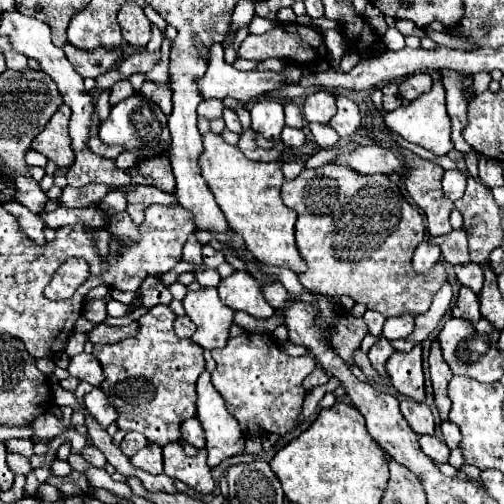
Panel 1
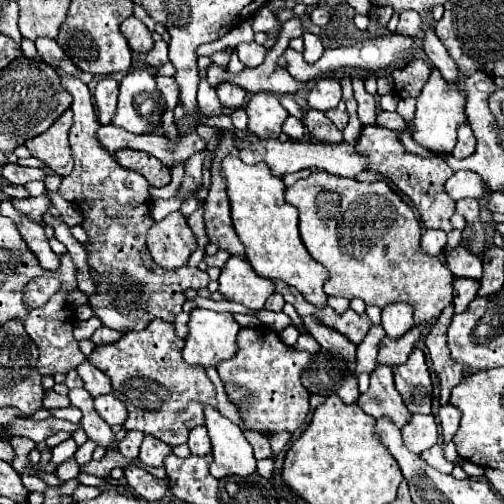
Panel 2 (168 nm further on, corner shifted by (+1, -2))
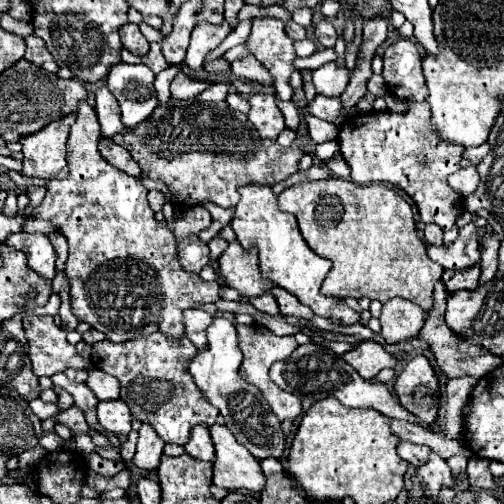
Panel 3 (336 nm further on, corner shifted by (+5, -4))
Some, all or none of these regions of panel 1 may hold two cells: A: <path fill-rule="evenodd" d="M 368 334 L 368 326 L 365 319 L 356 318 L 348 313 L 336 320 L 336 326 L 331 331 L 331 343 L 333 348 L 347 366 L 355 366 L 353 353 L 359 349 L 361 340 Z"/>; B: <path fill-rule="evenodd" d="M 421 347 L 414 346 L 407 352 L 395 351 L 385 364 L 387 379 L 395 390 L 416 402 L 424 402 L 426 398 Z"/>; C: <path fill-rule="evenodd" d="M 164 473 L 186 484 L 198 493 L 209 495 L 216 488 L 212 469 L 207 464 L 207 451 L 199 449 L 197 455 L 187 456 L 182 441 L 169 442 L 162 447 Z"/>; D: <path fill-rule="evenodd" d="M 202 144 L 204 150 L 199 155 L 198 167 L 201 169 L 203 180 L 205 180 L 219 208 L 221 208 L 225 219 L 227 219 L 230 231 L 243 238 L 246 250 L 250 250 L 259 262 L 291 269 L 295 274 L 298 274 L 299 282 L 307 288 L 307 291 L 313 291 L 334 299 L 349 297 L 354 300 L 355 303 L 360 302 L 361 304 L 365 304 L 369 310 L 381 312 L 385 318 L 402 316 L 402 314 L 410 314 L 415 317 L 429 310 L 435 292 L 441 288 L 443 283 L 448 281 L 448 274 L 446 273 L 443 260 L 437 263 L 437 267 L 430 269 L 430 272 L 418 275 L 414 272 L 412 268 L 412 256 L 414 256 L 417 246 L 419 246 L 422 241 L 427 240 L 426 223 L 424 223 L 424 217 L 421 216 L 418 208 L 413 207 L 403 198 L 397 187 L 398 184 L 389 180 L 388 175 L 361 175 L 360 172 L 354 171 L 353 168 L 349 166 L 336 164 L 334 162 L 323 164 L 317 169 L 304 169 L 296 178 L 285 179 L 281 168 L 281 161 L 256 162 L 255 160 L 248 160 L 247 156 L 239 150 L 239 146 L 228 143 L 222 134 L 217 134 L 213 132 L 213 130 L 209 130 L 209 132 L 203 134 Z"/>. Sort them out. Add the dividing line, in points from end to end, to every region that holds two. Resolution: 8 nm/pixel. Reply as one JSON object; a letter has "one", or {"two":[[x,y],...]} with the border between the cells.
{"A":"one","B":"one","C":"one","D":{"two":[[285,179],[280,187],[280,197],[296,213],[294,240],[305,265],[298,275]]}}

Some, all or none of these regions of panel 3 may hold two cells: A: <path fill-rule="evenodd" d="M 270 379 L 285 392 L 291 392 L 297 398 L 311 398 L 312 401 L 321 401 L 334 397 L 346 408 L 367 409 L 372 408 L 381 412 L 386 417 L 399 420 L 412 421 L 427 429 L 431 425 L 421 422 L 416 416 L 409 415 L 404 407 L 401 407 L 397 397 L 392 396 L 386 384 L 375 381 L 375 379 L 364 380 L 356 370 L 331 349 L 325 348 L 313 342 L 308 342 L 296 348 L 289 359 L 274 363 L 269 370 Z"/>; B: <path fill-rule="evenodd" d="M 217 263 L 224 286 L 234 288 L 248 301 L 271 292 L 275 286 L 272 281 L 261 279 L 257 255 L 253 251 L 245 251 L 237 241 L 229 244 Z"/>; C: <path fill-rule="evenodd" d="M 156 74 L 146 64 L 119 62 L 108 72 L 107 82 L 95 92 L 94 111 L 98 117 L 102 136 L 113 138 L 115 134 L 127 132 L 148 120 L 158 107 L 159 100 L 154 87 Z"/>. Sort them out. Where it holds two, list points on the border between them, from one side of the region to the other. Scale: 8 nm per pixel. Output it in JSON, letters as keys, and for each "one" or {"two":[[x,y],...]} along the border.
{"A":"one","B":"one","C":{"two":[[106,84],[119,106],[121,121],[128,128]]}}

